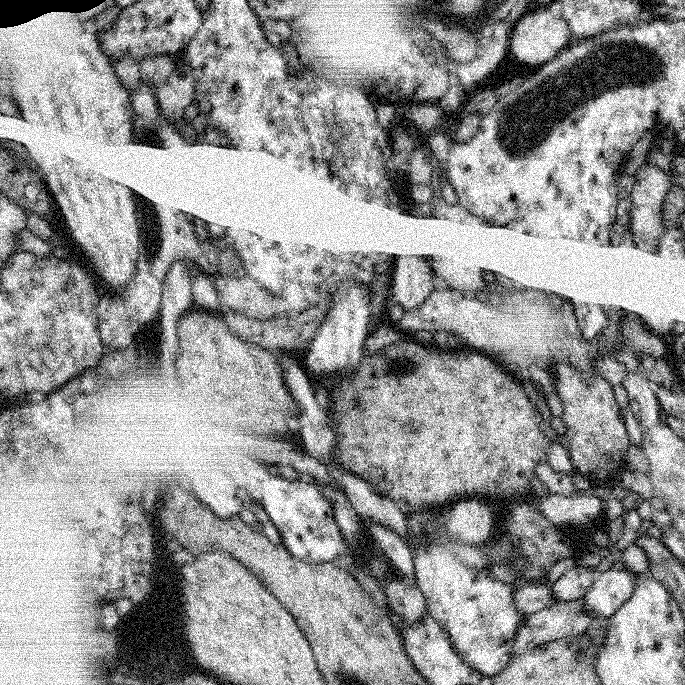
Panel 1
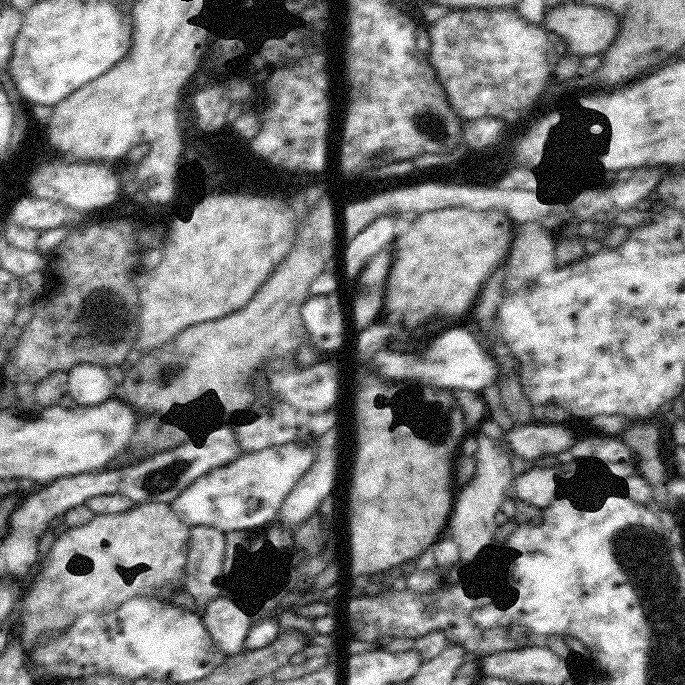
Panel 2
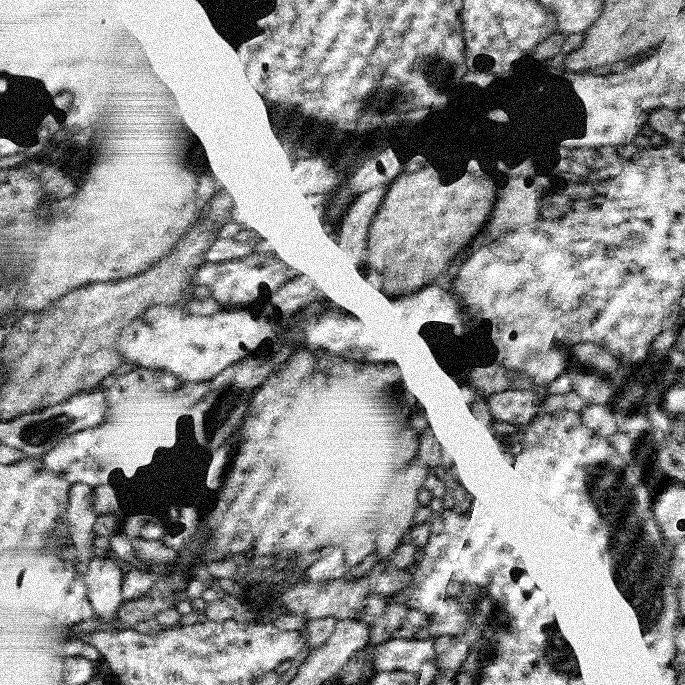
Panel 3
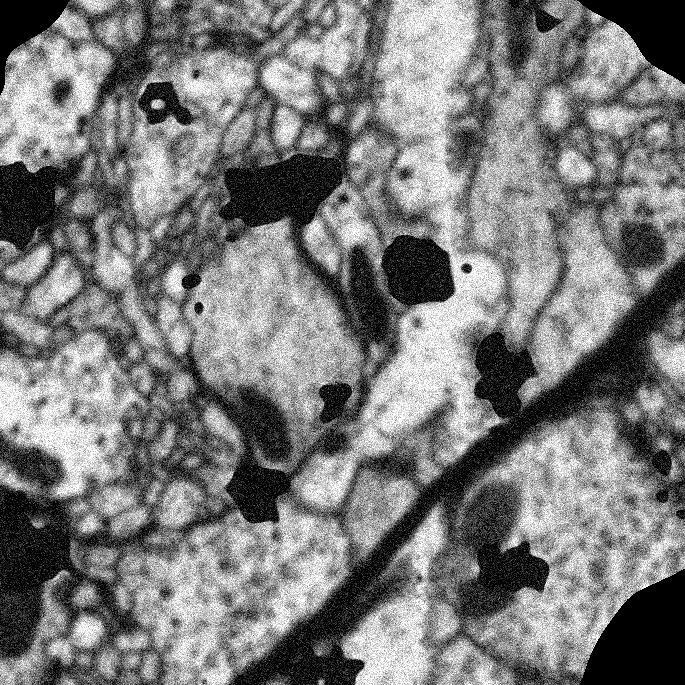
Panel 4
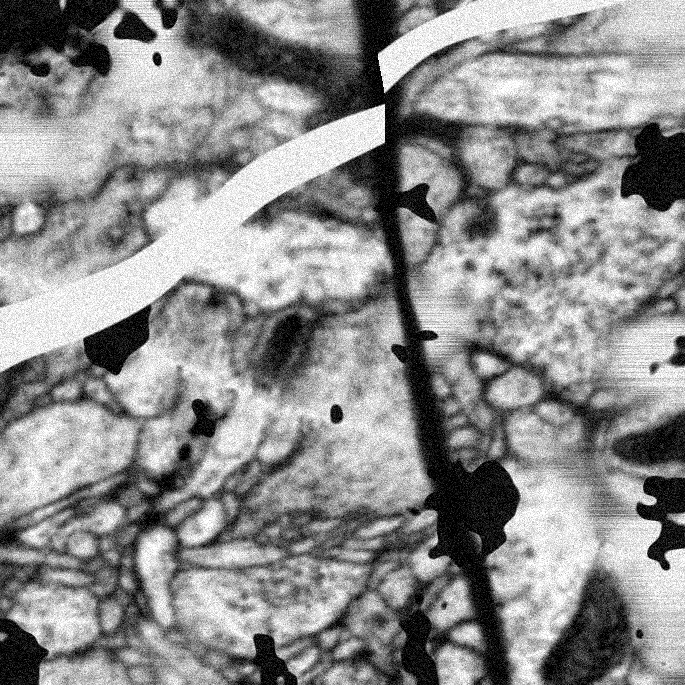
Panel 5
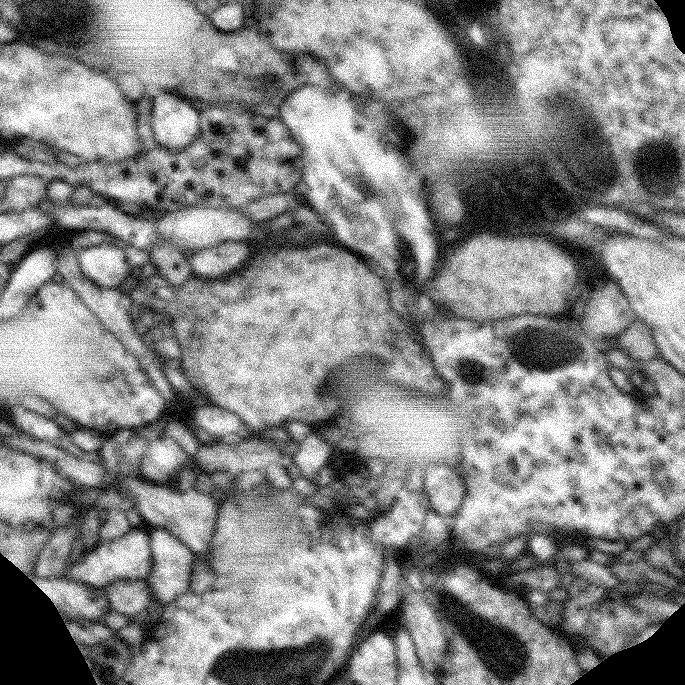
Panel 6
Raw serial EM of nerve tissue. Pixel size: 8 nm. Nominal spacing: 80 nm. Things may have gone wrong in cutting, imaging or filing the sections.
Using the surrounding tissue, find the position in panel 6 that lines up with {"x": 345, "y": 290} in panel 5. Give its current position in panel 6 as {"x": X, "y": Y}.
{"x": 376, "y": 252}

